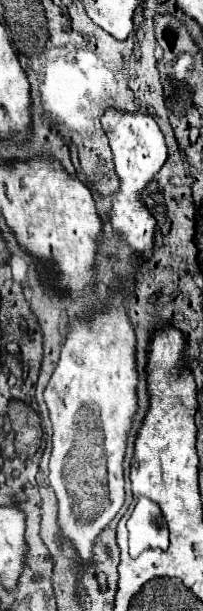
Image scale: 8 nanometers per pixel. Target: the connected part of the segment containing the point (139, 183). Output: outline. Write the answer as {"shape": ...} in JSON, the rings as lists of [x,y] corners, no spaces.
{"shape":[[[106,111],[102,117],[102,127],[108,135],[110,149],[114,153],[114,171],[120,179],[120,189],[112,195],[112,223],[126,241],[138,251],[144,253],[146,257],[152,255],[154,247],[154,227],[156,221],[148,213],[148,209],[140,201],[140,191],[144,185],[162,169],[162,165],[168,159],[168,147],[166,139],[156,125],[152,117],[140,115],[140,113],[124,113],[124,111]]]}

